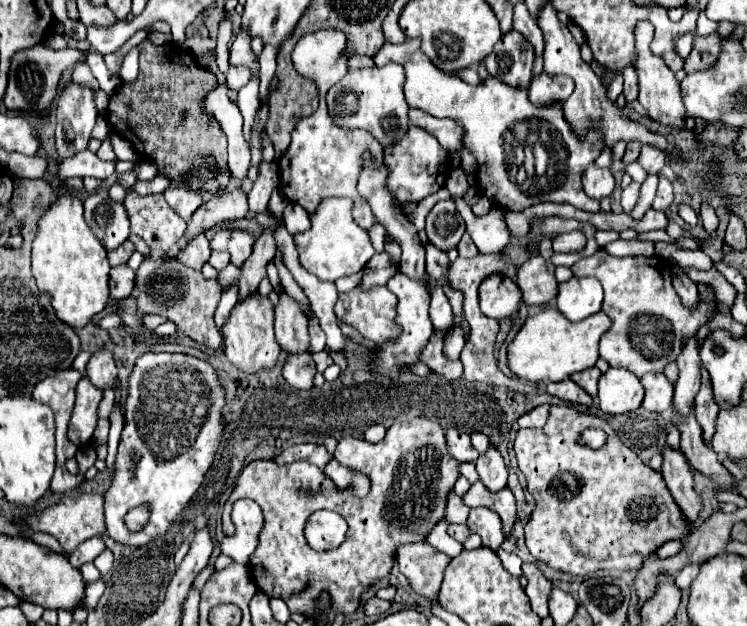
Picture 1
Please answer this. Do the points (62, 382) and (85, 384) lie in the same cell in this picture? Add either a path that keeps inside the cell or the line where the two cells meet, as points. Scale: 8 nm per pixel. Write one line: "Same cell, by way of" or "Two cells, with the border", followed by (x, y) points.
Two cells, with the border (79, 449), (68, 438), (68, 426), (75, 404), (75, 389), (76, 386), (79, 384), (79, 381), (83, 378), (83, 376)

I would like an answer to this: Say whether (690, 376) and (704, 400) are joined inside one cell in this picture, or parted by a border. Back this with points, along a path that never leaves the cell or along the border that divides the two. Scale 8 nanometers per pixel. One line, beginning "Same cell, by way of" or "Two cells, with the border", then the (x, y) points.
Two cells, with the border (692, 416), (693, 407), (695, 404), (695, 397), (696, 394), (699, 392), (701, 386), (702, 366)

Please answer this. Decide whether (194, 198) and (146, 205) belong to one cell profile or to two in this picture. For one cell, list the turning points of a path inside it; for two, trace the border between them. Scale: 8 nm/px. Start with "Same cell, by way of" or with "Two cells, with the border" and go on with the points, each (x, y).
Two cells, with the border (163, 193), (166, 202), (170, 205), (170, 208), (172, 208), (173, 211), (176, 211), (180, 215), (180, 218), (183, 218), (185, 221), (187, 221)

